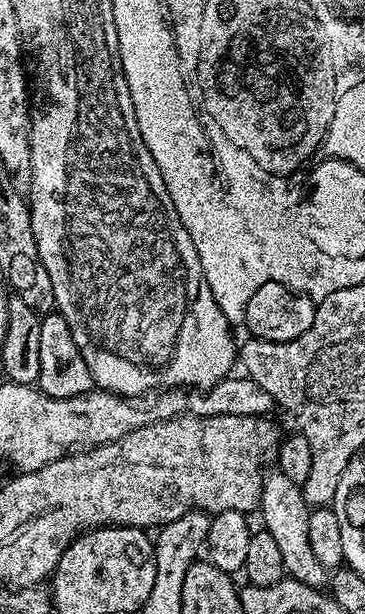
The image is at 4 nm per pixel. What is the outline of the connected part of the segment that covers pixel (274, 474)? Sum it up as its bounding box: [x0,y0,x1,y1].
[258,470,329,589]

